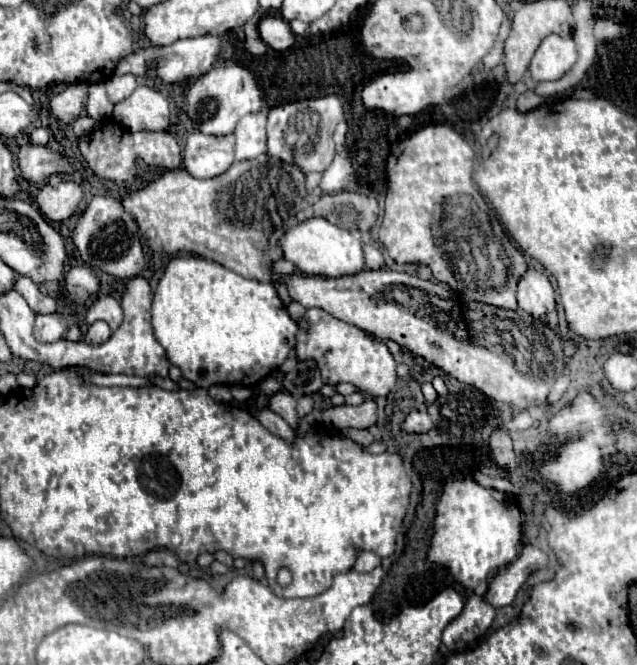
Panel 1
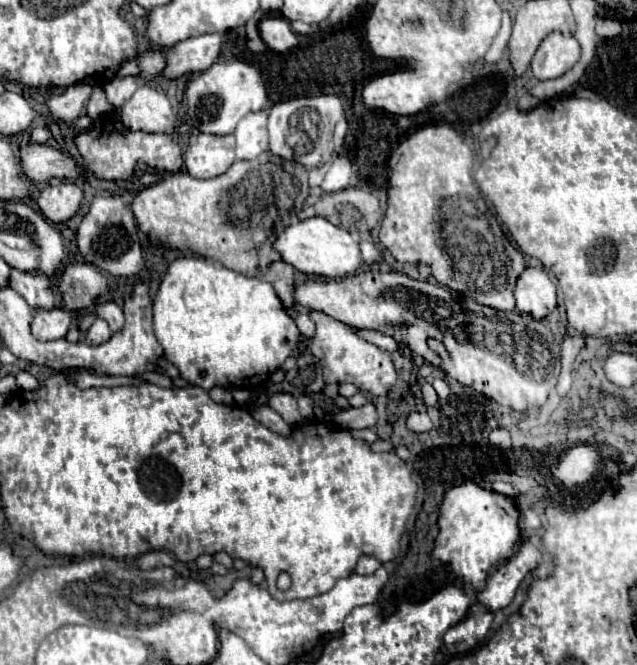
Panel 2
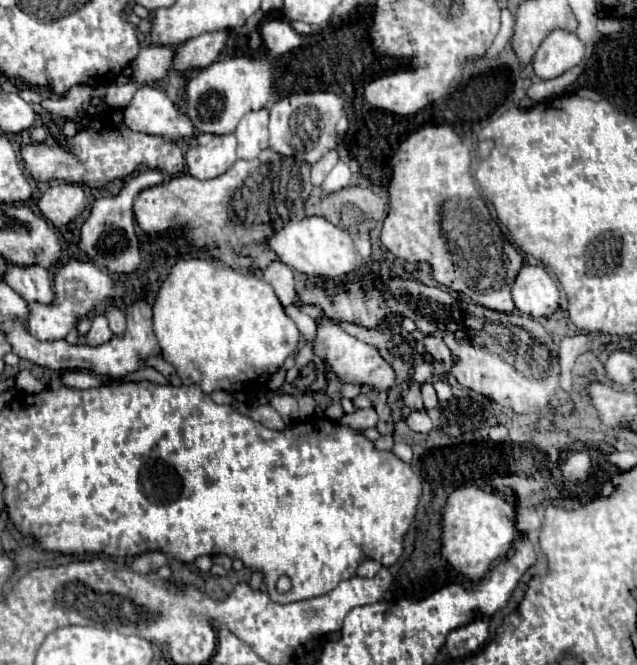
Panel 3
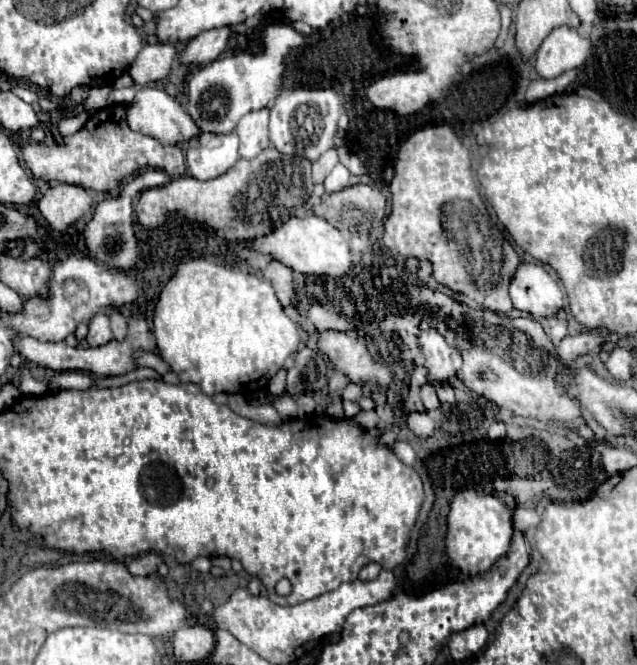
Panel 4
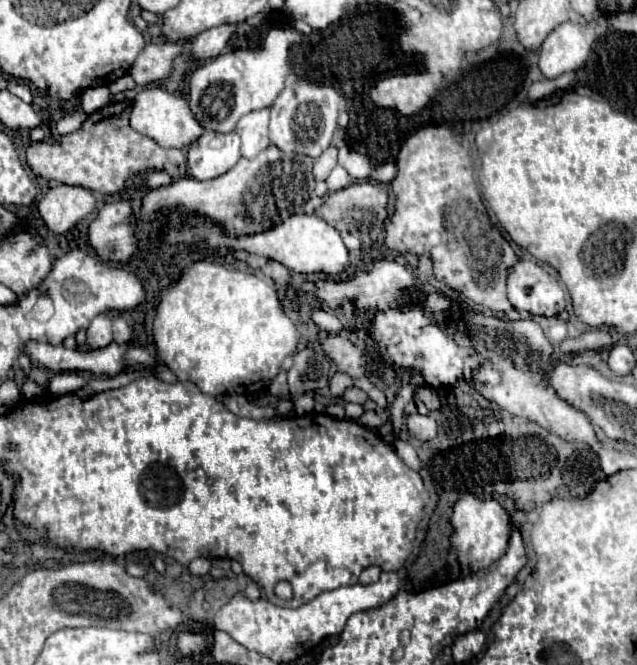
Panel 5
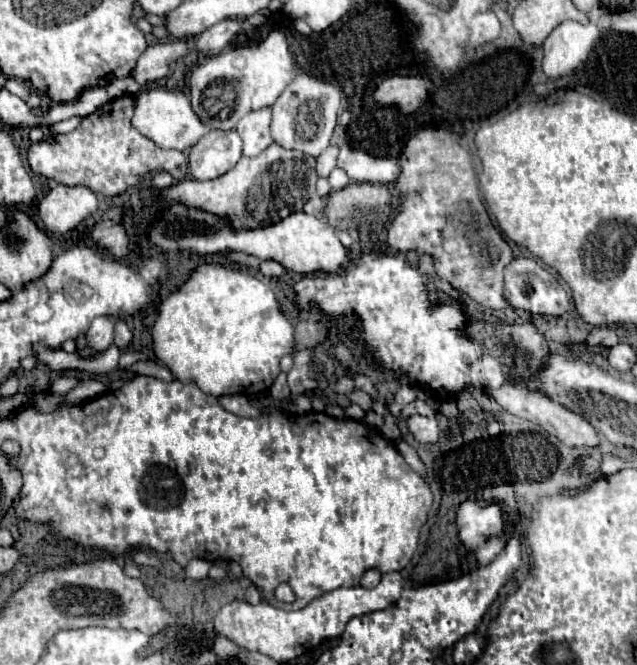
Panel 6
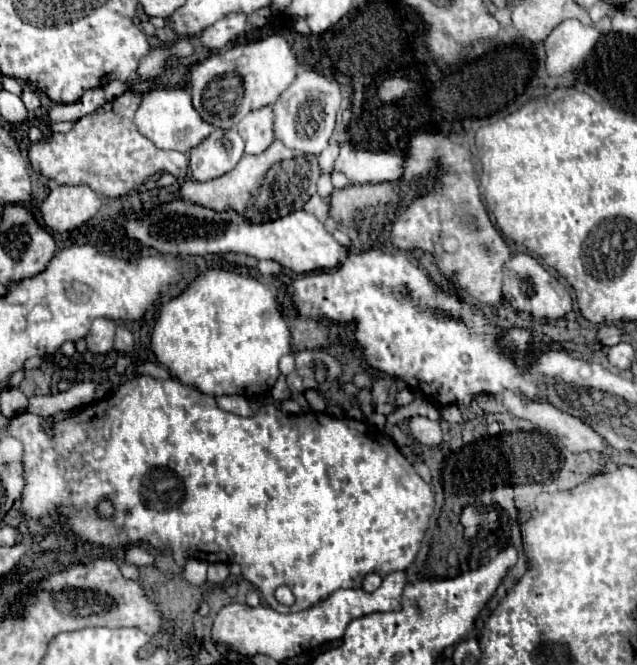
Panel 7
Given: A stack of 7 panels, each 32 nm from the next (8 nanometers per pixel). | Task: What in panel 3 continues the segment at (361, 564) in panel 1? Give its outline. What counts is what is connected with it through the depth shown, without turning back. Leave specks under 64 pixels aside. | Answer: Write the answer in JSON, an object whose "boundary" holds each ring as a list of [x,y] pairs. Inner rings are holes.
{"boundary":[[[366,560],[366,562],[362,562],[362,566],[358,568],[358,574],[360,574],[362,578],[374,578],[374,576],[378,574],[380,568],[382,568],[382,566],[380,566],[378,562],[374,562],[374,560]]]}

